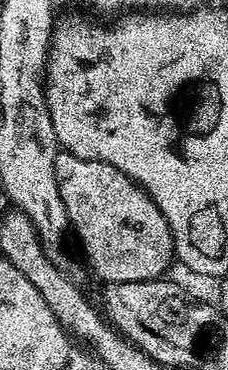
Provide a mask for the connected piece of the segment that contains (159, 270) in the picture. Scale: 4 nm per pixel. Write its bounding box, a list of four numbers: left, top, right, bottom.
[54,152,176,283]

